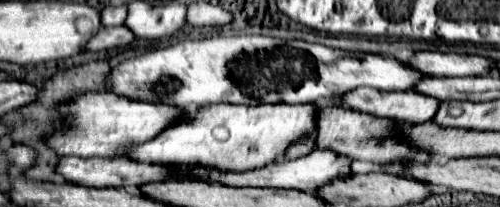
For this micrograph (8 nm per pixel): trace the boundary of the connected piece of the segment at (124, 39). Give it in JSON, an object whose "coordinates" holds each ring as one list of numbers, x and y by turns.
{"coordinates":[[101,27,93,39,87,41,85,51,107,51,127,47,135,41,135,35,127,27]]}

